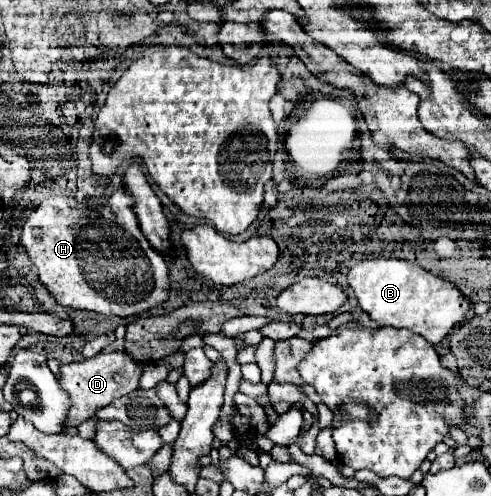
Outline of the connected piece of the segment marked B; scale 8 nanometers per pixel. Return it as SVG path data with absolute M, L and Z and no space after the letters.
M362 260L350 268L348 284L354 290L360 308L368 312L378 326L410 328L414 334L424 336L430 344L440 344L468 312L468 300L452 282L446 282L404 260Z

